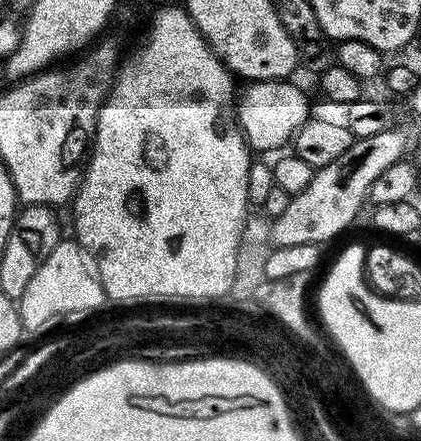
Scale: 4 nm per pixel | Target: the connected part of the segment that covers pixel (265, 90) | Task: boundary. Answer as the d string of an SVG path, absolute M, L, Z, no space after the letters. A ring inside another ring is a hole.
M258 79L250 82L245 92L240 92L235 103L235 122L241 128L241 135L250 152L277 151L288 144L293 135L309 122L309 99L293 84L284 79Z

